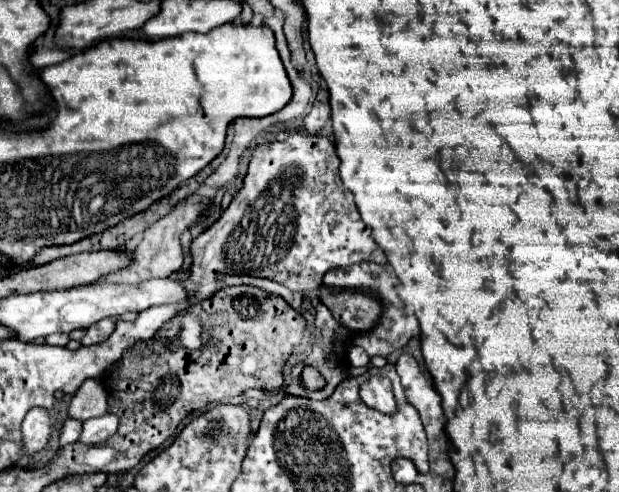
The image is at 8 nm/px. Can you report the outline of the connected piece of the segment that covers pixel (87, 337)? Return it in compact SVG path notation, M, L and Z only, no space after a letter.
M104 318L102 322L96 322L94 326L90 326L84 334L84 338L80 340L82 346L92 346L92 344L100 344L104 342L112 332L114 332L116 320L114 318Z

